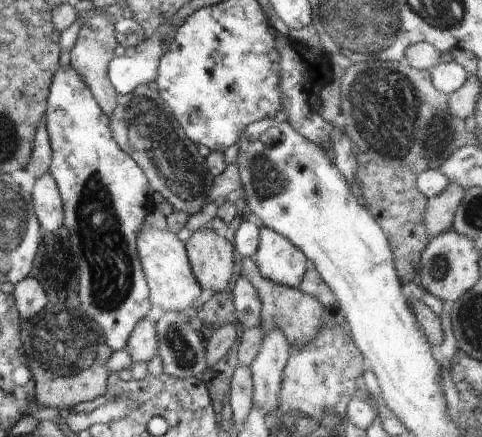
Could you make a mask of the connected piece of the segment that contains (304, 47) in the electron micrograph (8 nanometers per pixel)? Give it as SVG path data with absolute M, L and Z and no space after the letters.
M278 33L276 36L276 50L280 54L279 61L279 76L278 76L278 92L282 94L279 96L279 102L282 102L282 109L287 112L287 121L296 133L304 138L308 138L310 142L314 142L316 146L320 146L324 142L329 142L332 146L332 140L330 140L330 132L334 130L334 123L326 121L320 114L322 112L322 100L320 99L321 90L331 82L334 78L331 68L331 56L328 55L323 48L312 48L308 44L301 43L300 48L294 48L291 46L292 40L290 37L282 36Z

